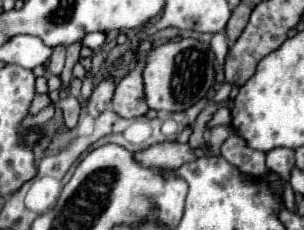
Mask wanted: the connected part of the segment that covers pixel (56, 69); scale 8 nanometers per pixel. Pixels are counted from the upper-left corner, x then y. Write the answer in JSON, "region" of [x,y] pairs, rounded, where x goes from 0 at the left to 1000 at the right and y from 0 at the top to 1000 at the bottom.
{"region":[[[188,196],[188,204],[174,204],[174,230],[168,230],[161,274],[155,274],[155,300],[168,317],[194,326],[201,300],[207,300],[207,283],[214,283],[214,204],[207,196]]]}

